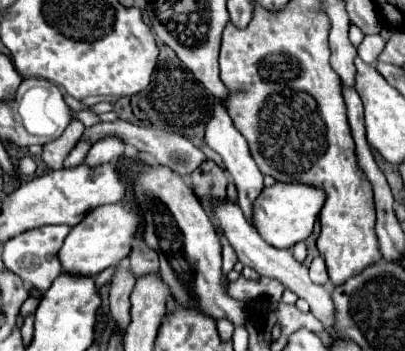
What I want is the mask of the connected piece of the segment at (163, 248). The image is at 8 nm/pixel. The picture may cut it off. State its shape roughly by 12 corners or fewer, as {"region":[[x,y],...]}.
{"region":[[129,163],[145,243],[177,305],[245,325],[189,183]]}

